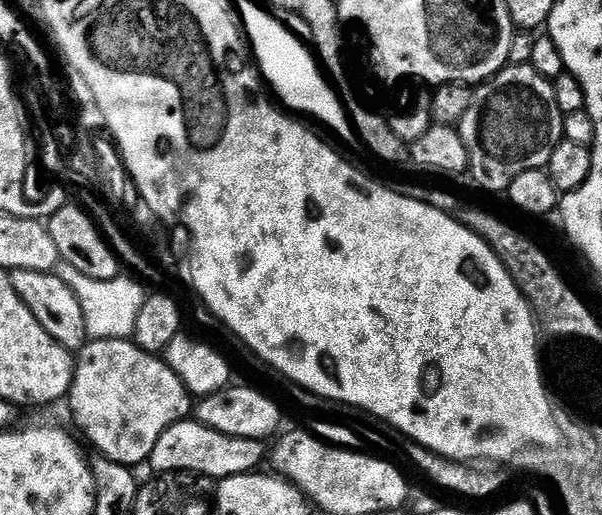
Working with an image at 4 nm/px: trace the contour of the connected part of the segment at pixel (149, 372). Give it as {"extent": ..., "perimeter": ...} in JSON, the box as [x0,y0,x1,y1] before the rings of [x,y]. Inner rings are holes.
{"extent":[66,339,194,466],"perimeter":[[[131,339],[97,340],[79,349],[74,360],[72,391],[66,397],[66,404],[72,407],[72,416],[84,436],[96,447],[95,451],[125,466],[137,466],[151,457],[158,438],[170,426],[180,420],[189,419],[194,400],[188,388],[170,366],[159,355],[144,352]]]}

